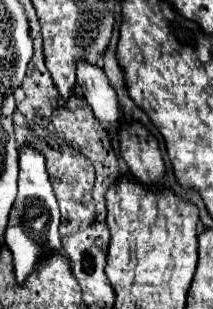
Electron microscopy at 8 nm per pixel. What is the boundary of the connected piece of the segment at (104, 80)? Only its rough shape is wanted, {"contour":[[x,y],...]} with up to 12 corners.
{"contour":[[79,60],[77,84],[107,132],[121,120],[103,68]]}

